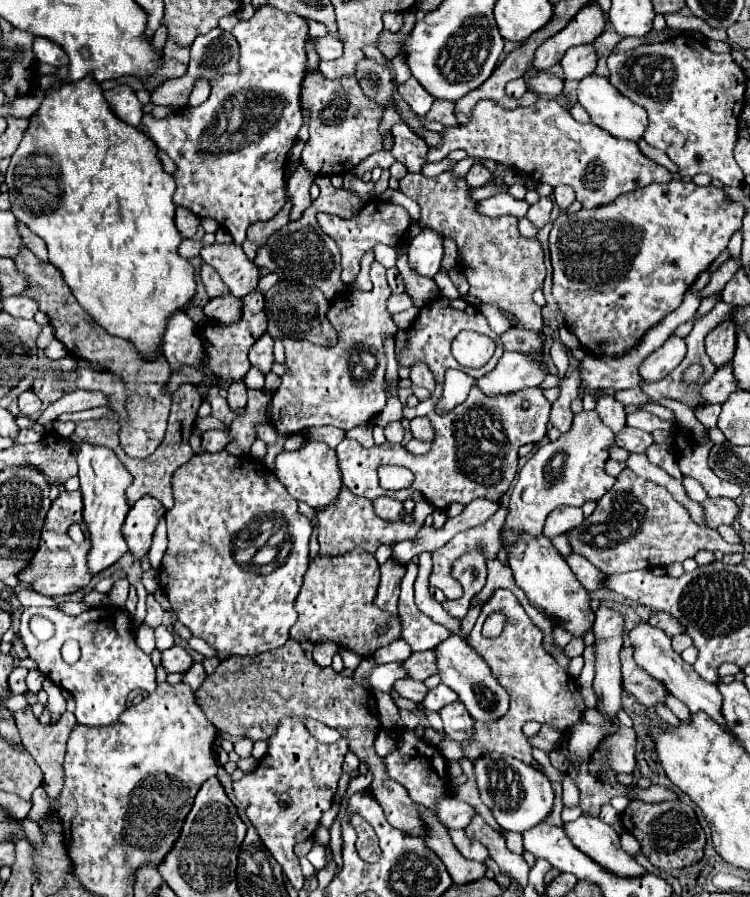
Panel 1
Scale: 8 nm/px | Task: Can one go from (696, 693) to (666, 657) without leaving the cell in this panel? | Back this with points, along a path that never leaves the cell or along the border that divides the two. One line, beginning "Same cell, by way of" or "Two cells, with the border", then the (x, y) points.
Same cell, by way of (678, 676)

